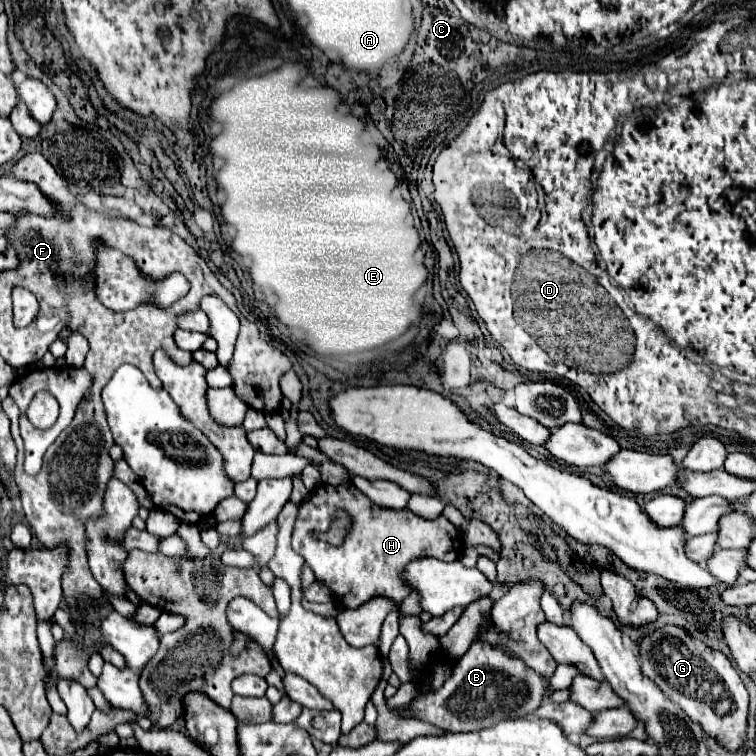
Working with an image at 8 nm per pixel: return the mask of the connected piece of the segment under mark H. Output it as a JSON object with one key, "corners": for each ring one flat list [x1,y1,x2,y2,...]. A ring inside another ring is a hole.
{"corners":[[343,482,339,486,317,486,315,492,299,506,293,528,293,550,305,558,315,578,329,586,339,604,345,608,357,608,373,596,387,596,395,602,403,602,411,594,411,586,403,580,403,572,409,562,419,558,455,562,461,548,461,534,445,516,425,520,411,510,385,510,373,504,357,486,353,486,353,482],[339,510,351,518,351,526,343,542,335,546,331,542,313,540,309,532,327,532]]}

